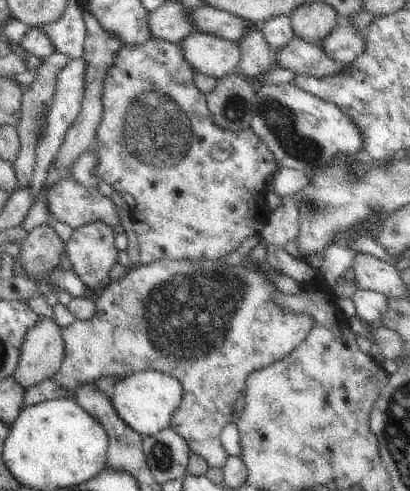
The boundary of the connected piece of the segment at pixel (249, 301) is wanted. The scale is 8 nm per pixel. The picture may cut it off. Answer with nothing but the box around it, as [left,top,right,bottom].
[54,260,313,471]

